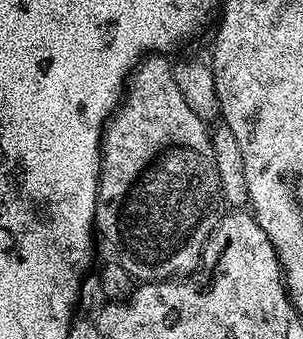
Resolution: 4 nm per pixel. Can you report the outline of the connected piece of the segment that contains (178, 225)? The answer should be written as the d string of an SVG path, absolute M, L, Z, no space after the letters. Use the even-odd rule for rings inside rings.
M152 54L139 61L135 71L129 77L129 87L125 92L126 99L115 109L104 133L103 147L99 157L99 189L97 190L97 202L95 203L95 226L100 237L107 239L109 247L115 251L114 259L119 262L124 270L136 281L150 282L153 280L173 280L191 275L203 259L203 248L207 244L209 234L215 229L216 217L207 216L214 206L215 200L220 199L219 175L217 174L217 162L213 154L213 142L208 125L193 109L185 103L181 90L177 90L177 82L173 71L173 64L166 55Z

